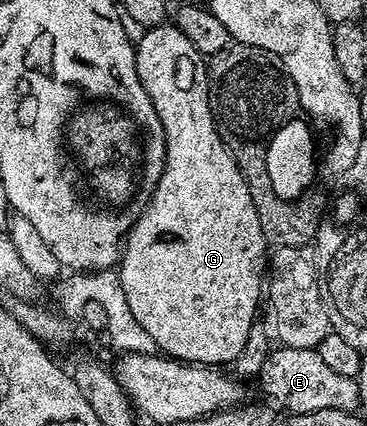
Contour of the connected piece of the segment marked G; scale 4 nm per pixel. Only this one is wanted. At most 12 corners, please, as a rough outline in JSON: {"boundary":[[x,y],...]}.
{"boundary":[[150,26],[135,68],[165,167],[123,239],[131,316],[224,367],[267,243],[221,143],[207,62]]}

